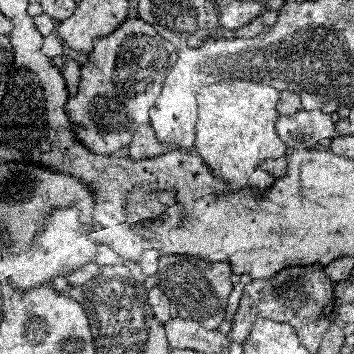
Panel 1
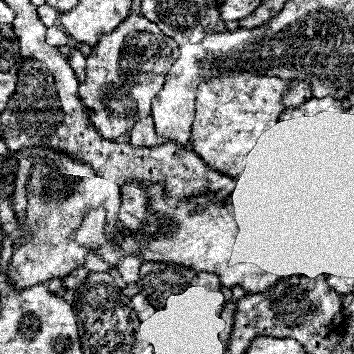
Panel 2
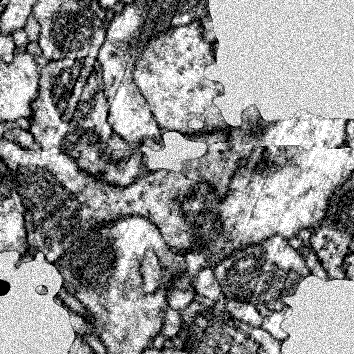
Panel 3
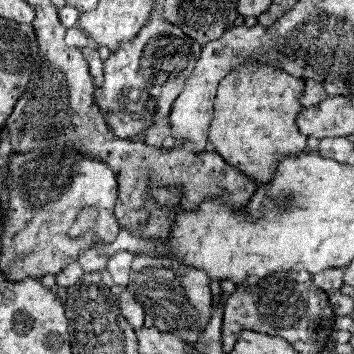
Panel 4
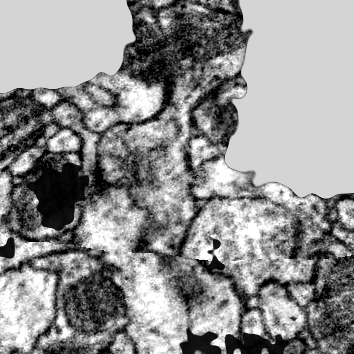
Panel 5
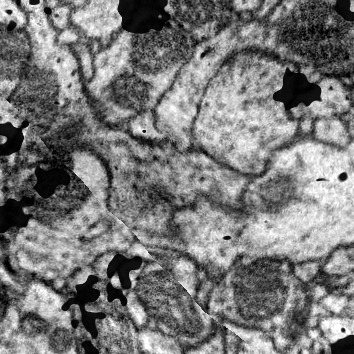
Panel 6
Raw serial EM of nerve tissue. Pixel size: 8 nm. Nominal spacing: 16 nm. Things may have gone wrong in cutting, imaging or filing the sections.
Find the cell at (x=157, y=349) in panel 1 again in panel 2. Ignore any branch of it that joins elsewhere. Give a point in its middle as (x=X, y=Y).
(x=117, y=349)

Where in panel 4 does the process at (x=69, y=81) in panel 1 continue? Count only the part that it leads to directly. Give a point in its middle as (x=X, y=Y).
(x=92, y=56)

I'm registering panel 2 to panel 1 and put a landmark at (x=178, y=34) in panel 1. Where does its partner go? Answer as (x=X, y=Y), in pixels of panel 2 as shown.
(x=180, y=31)

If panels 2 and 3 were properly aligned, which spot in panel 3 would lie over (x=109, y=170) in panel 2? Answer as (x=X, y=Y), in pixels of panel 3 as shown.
(x=151, y=206)

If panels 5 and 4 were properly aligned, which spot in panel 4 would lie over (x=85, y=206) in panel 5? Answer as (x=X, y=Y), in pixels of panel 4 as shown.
(x=188, y=261)

